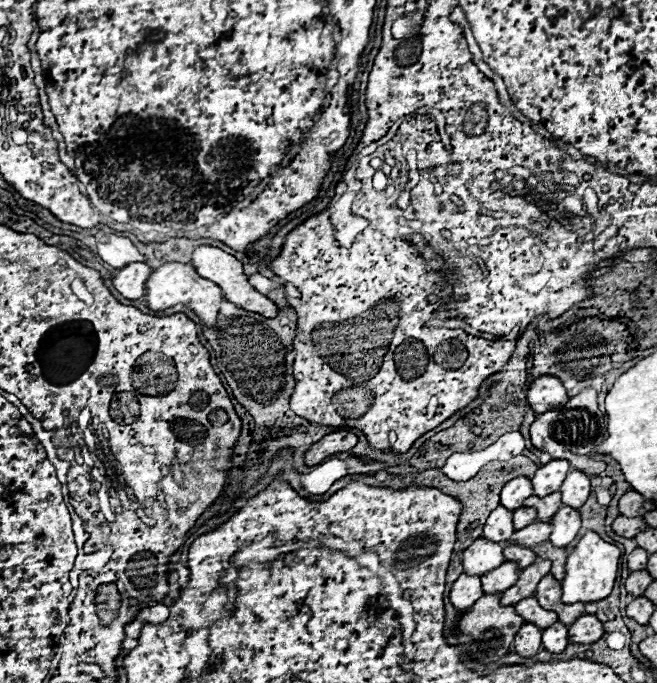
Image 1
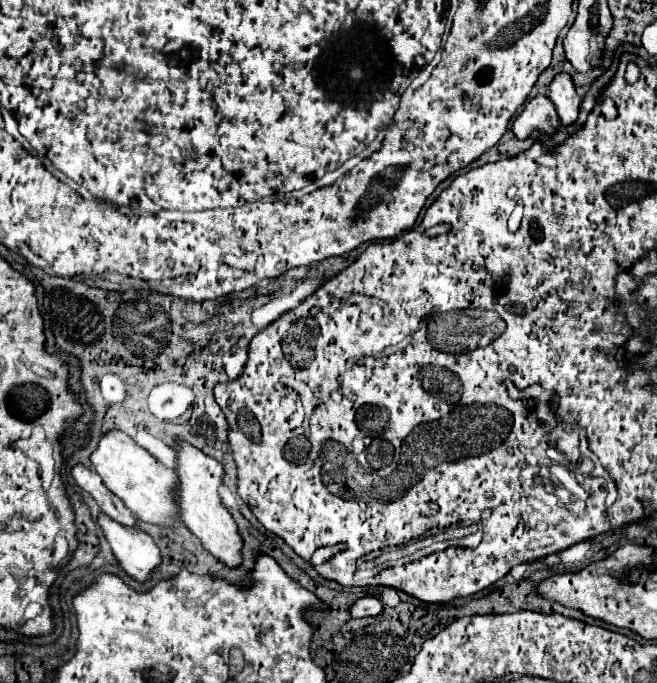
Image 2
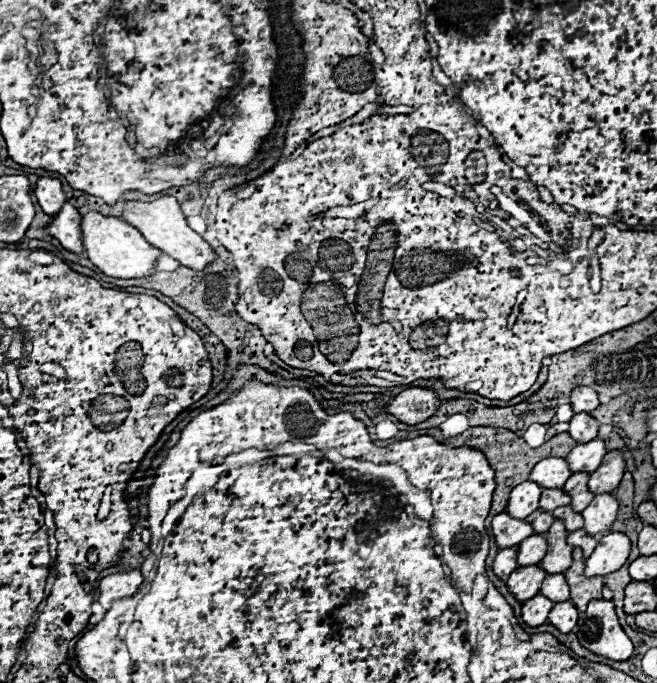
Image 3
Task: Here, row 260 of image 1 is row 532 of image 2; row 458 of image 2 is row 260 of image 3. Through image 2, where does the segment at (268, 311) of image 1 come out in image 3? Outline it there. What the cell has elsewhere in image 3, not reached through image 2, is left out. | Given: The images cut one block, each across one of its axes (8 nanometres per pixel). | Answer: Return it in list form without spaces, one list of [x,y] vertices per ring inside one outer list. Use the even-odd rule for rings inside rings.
[[[164,196],[156,202],[126,202],[124,222],[132,224],[142,232],[142,236],[156,248],[160,248],[164,254],[176,258],[182,266],[188,266],[192,270],[204,270],[208,264],[212,264],[218,256],[216,252],[198,236],[186,222],[184,212],[180,210],[180,204],[176,202],[174,196]]]

